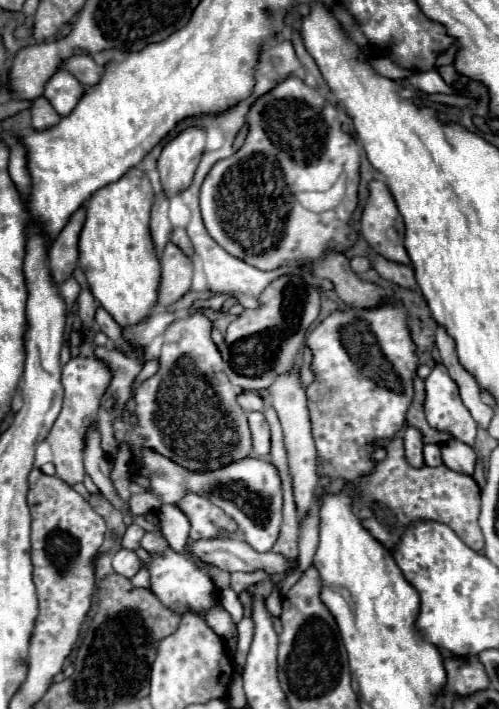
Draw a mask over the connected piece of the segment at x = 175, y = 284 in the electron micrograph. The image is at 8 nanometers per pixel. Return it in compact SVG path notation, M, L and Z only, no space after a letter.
M167 244L161 254L161 282L157 306L169 306L177 302L191 286L193 266L191 258L185 256L175 244Z

